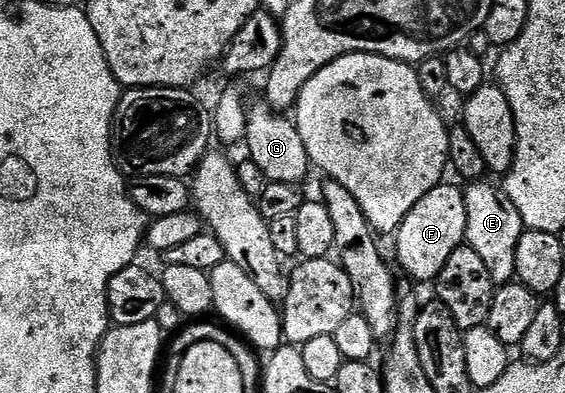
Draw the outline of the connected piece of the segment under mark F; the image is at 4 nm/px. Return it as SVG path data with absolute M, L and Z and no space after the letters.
M443 182L428 190L428 194L424 194L424 198L420 198L420 202L416 202L412 210L408 210L404 222L393 237L398 264L414 280L427 280L427 282L437 280L452 250L463 247L468 222L464 206L466 193L457 183L454 184Z

